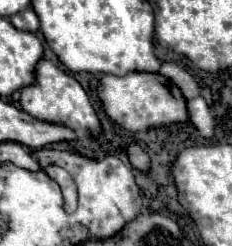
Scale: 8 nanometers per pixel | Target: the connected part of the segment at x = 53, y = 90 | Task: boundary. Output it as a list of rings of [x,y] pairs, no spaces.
[[[42,59],[36,67],[36,85],[30,85],[30,87],[24,87],[20,91],[20,107],[32,115],[34,119],[38,121],[46,121],[46,123],[58,123],[58,125],[66,125],[74,131],[78,129],[86,129],[88,135],[92,139],[96,139],[100,133],[102,133],[102,125],[100,125],[100,119],[86,95],[86,91],[82,89],[82,85],[72,77],[68,75],[66,71],[58,69],[56,65],[52,65],[50,61]]]

